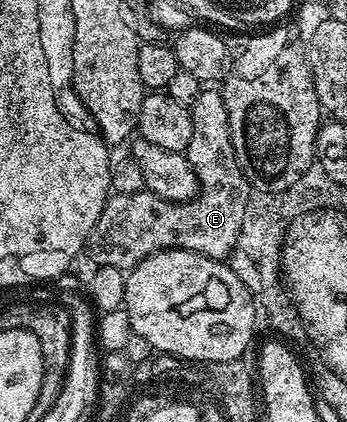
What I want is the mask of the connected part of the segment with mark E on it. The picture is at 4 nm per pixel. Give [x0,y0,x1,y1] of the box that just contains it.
[86,86,250,270]

